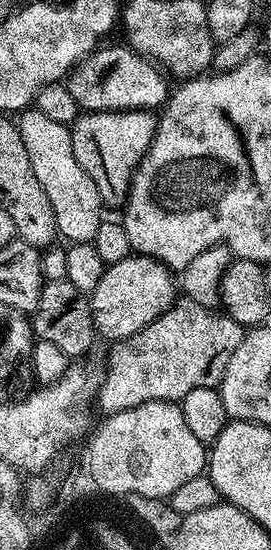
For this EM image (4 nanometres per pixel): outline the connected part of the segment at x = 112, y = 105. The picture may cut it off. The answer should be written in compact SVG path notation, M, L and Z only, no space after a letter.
M120 44L110 49L98 48L69 74L67 84L71 95L75 95L78 110L90 113L124 113L127 109L157 111L168 102L171 85L165 82L161 74L164 72L148 57L130 49L128 44Z

